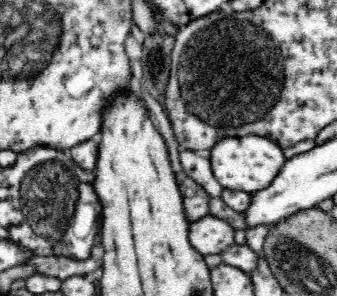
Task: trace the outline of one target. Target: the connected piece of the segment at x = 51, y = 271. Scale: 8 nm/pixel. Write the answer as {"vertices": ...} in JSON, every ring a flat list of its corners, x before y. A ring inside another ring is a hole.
{"vertices":[[91,255,83,260,75,260,65,256,31,256,25,264,35,266,36,273,65,280,70,276,81,276,100,268,99,261]]}

